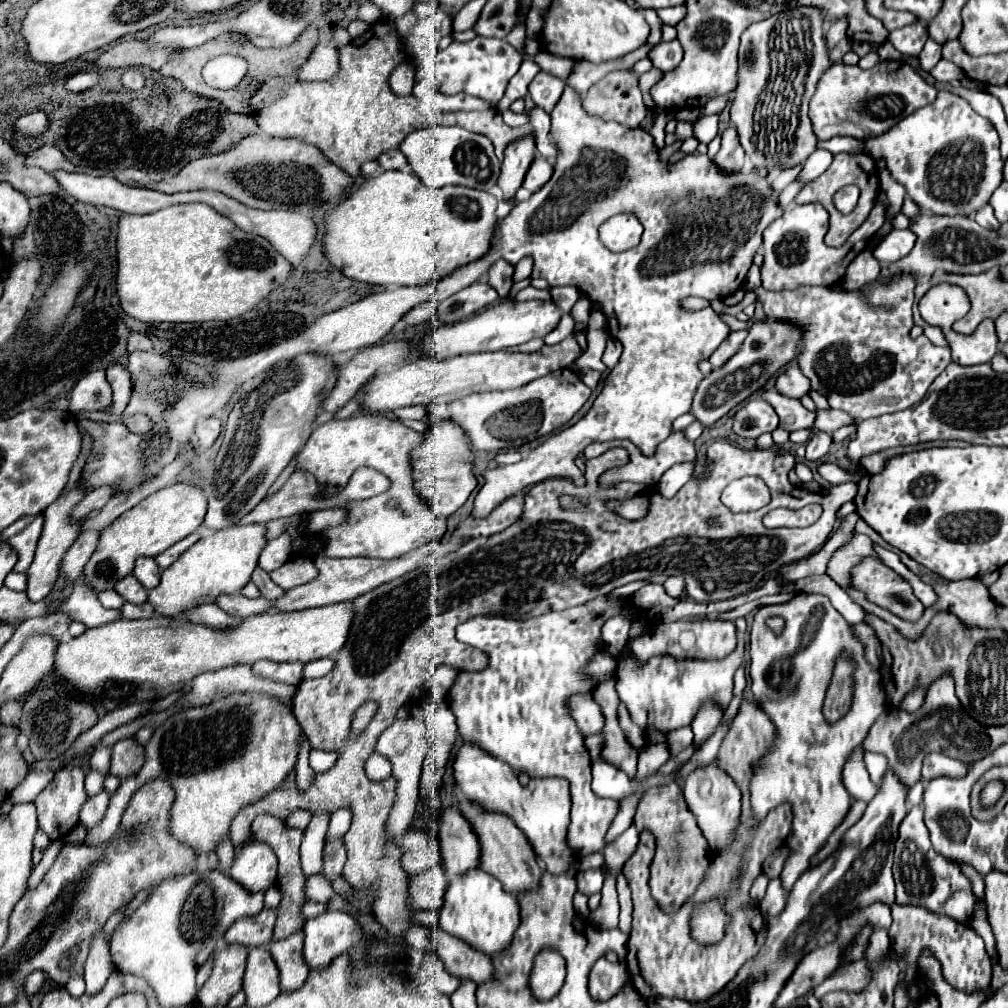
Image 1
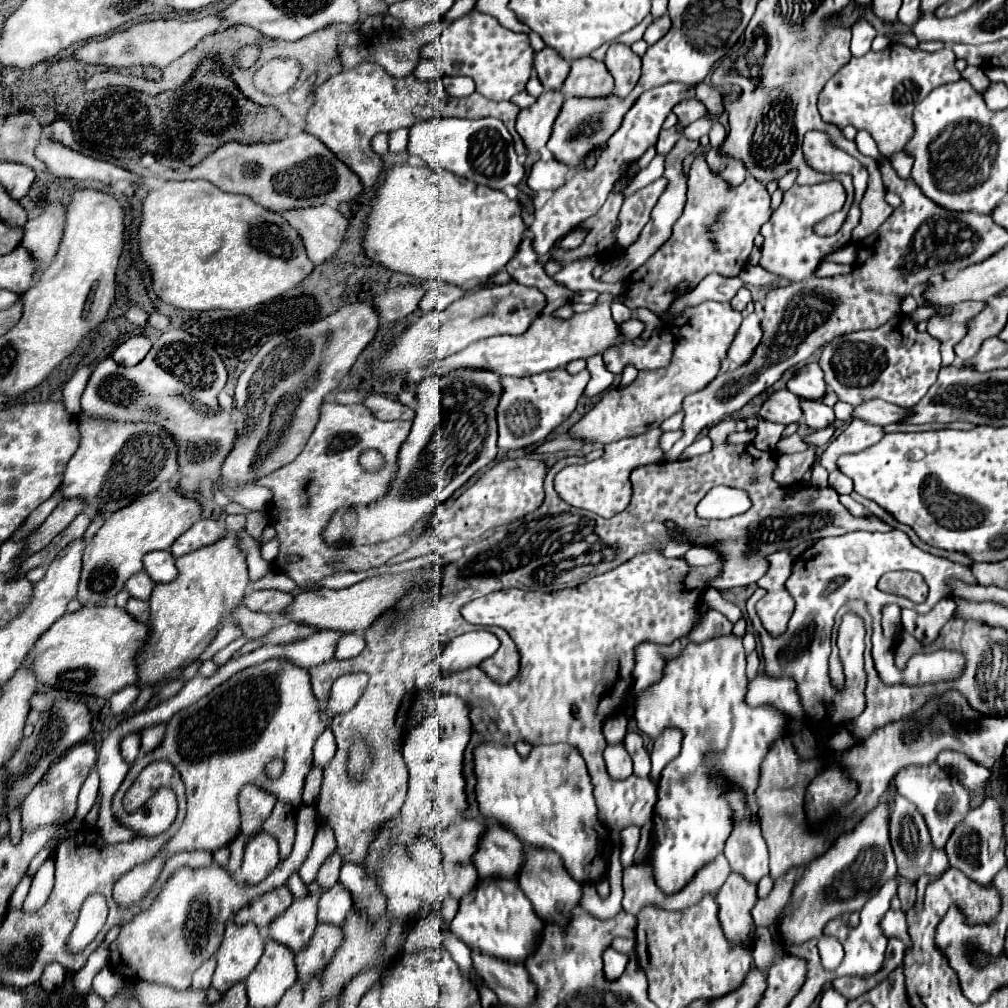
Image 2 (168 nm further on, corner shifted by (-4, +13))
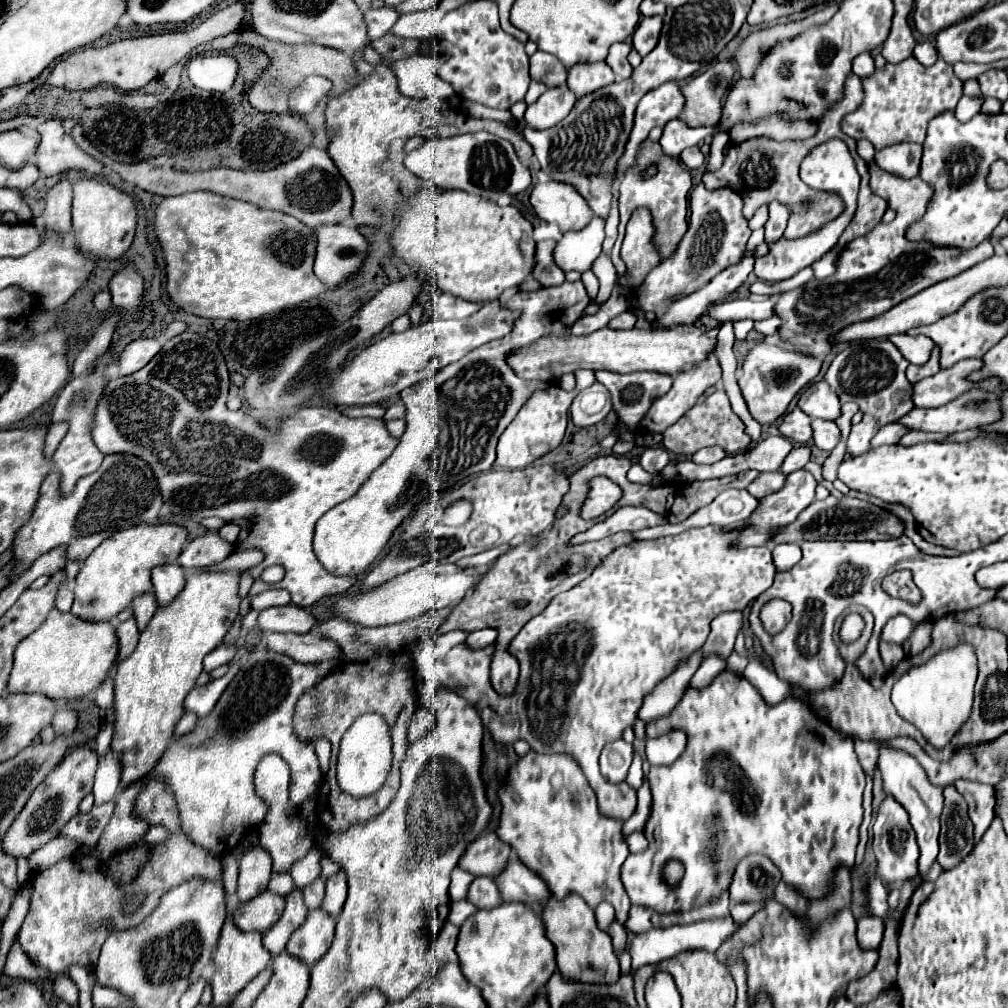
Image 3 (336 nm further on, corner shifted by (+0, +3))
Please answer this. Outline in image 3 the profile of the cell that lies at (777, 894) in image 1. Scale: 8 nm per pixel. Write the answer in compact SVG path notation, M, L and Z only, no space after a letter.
M736 903L730 907L730 913L734 917L736 923L744 923L748 921L756 911L760 911L760 905L762 903Z

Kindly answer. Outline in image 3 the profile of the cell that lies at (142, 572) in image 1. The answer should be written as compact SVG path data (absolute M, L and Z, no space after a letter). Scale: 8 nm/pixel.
M176 563L160 565L152 569L152 585L158 605L168 605L184 587L184 569Z

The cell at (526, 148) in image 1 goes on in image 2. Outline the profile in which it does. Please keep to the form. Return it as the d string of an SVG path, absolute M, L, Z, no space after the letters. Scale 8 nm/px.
M544 91L532 107L520 111L516 131L522 135L530 151L538 151L546 145L562 103L564 95L560 91Z

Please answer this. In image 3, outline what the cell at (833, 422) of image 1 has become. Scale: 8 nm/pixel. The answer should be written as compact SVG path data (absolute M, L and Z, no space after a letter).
M968 391L968 395L960 395L952 403L946 403L944 407L936 409L912 409L906 413L902 419L896 423L912 429L912 431L934 431L942 435L952 435L958 431L966 429L978 429L982 425L992 423L994 419L1000 419L1000 409L998 409L998 393L986 393L986 391Z

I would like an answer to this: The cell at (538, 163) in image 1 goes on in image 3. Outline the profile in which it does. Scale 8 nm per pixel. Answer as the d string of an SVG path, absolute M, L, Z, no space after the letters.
M538 183L530 193L530 203L540 219L556 223L562 233L578 231L594 217L584 197L568 183Z

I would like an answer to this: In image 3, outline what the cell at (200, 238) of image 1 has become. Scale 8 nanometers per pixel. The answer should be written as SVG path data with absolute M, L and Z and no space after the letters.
M194 191L164 197L154 213L154 231L164 253L168 297L186 313L206 319L248 321L308 301L326 291L324 283L312 271L316 255L314 229L280 211L264 211L252 203Z

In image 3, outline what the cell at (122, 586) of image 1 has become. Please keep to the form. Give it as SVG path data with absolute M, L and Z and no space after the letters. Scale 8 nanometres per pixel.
M154 593L138 595L138 597L132 601L132 611L134 611L134 617L136 617L136 623L138 623L140 631L144 631L144 627L146 627L148 621L152 619L156 607L158 607L158 603L156 603Z

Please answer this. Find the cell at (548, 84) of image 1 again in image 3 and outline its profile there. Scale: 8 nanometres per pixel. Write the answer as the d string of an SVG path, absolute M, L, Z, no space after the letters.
M536 51L530 57L530 77L534 81L544 83L548 89L562 87L562 85L566 85L566 67L554 55Z

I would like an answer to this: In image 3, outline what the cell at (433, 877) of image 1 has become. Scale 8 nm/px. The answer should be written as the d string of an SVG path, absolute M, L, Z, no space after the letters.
M474 877L474 881L468 887L466 901L476 905L478 909L496 907L496 903L502 903L492 877Z

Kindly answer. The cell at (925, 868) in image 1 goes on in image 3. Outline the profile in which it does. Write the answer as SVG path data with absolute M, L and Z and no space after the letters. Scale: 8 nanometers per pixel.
M890 795L882 801L876 823L874 823L874 855L878 859L878 875L886 883L894 881L904 881L904 879L914 879L918 875L918 857L920 849L916 843L916 835L912 831L912 825L908 821L908 813L904 807L894 801Z

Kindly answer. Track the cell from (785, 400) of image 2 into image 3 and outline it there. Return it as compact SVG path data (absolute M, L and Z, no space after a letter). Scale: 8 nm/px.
M798 407L782 415L778 431L796 443L810 443L810 439L812 439L810 417L804 411L800 411Z

